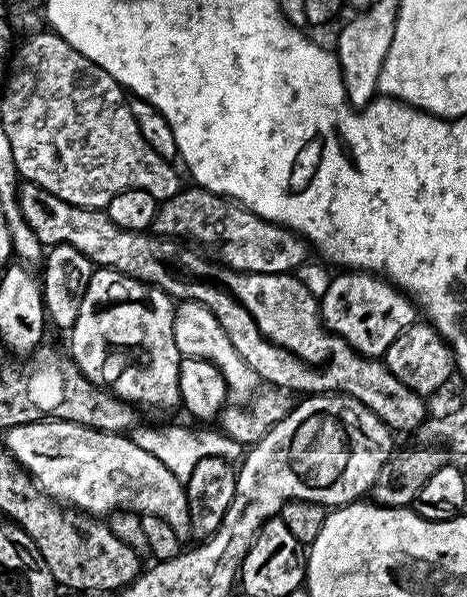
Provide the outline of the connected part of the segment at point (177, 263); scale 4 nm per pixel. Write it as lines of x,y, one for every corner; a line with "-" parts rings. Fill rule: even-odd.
22,182
17,193
17,200
27,225
31,225
35,237
39,237
39,241
46,248
71,245
79,249
79,253
83,253
98,268
110,267
112,271
118,271
127,277
135,277
144,283
151,283
161,291
166,291
174,300
190,299
193,303
202,303
200,306
206,311
215,313
215,317
221,320
223,329
230,333
236,333
240,327
253,327
254,333
259,338
266,339
271,346
278,347
283,354
289,355
289,367
293,370
269,371
266,375
264,372
263,379
266,384
282,388
290,393
305,391
301,393
306,396
335,394
355,397
355,401
367,405
367,409
371,409
371,413
378,415
394,433
416,432
417,428
425,422
426,400
411,389
407,389
407,385
403,385
403,381
399,381
395,373
387,370
380,358
360,355
358,351
351,349
351,345
347,345
347,341
343,341
338,335
328,331
321,321
319,299
307,291
297,279
296,274
268,275
267,273
236,271
176,239
167,239
156,233
119,229
119,225
115,225
115,221
111,221
111,217
107,217
104,210
71,205
63,201
63,197
55,197
55,193
47,193
47,189
34,183

